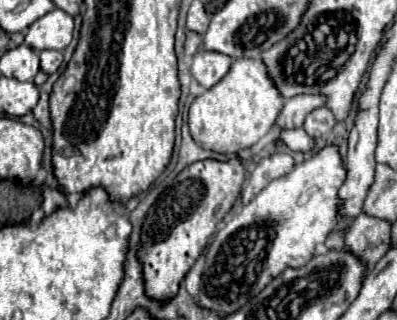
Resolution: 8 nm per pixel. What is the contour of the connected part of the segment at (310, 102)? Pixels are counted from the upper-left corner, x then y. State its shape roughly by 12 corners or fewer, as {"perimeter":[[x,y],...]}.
{"perimeter":[[294,96],[276,118],[278,130],[300,128],[322,96]]}

